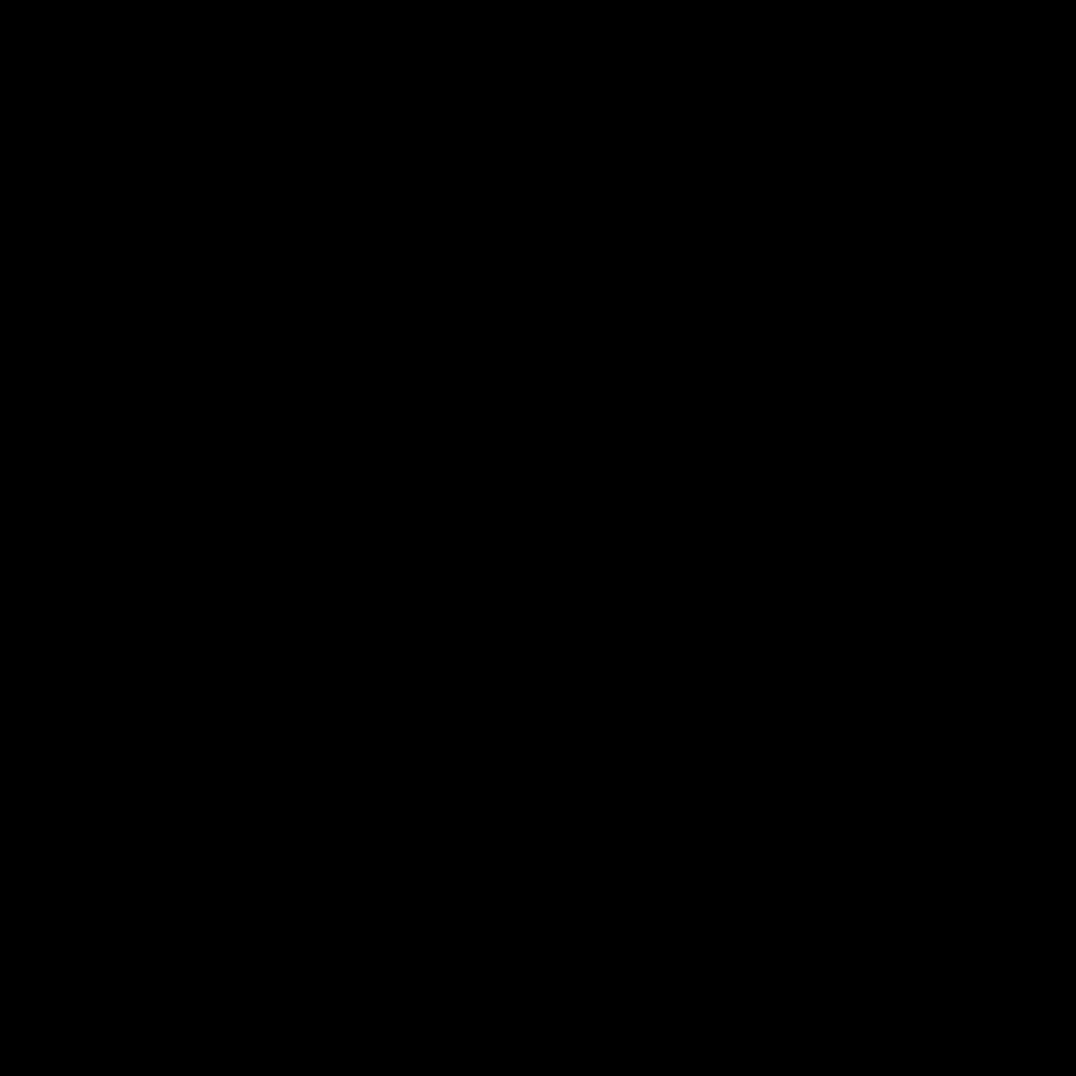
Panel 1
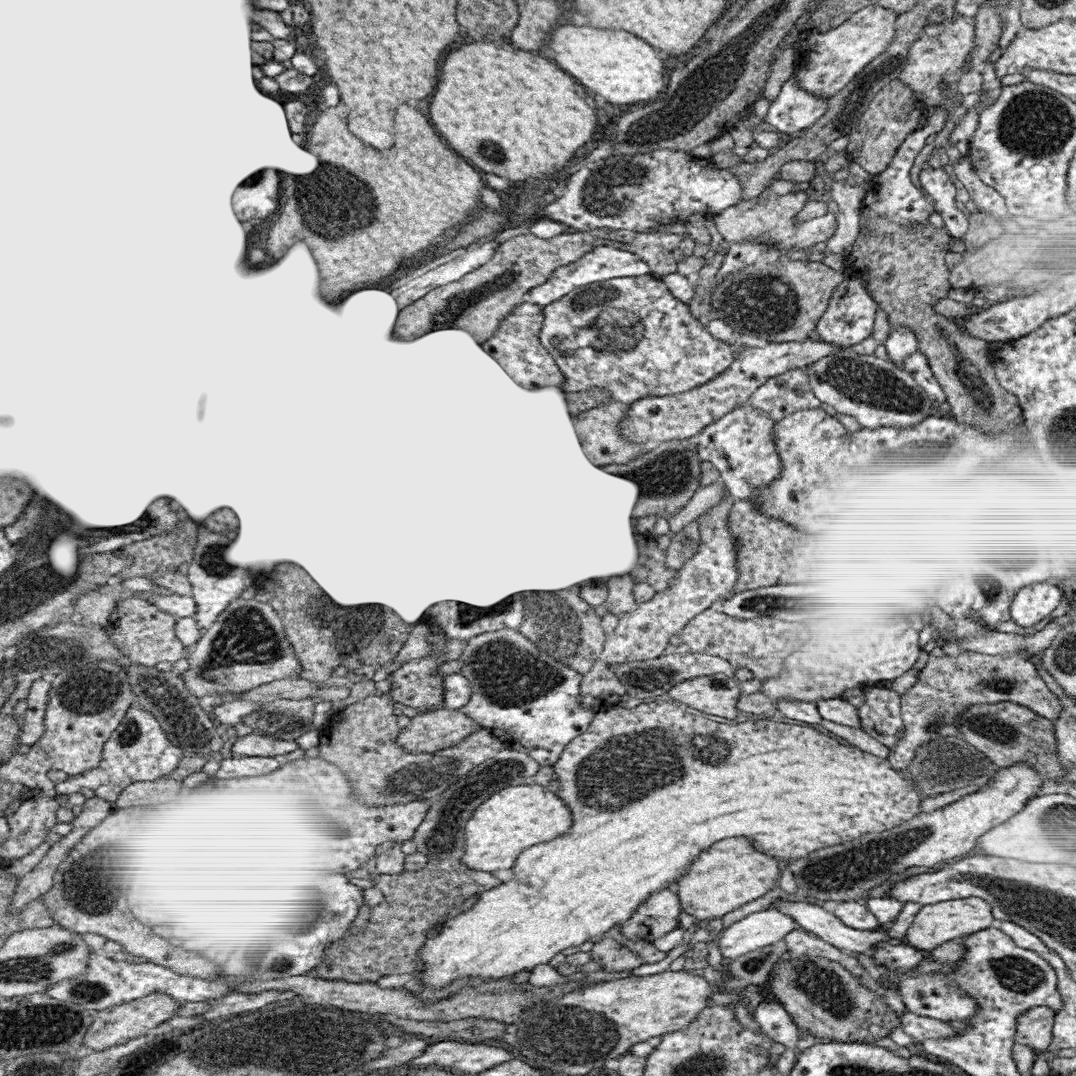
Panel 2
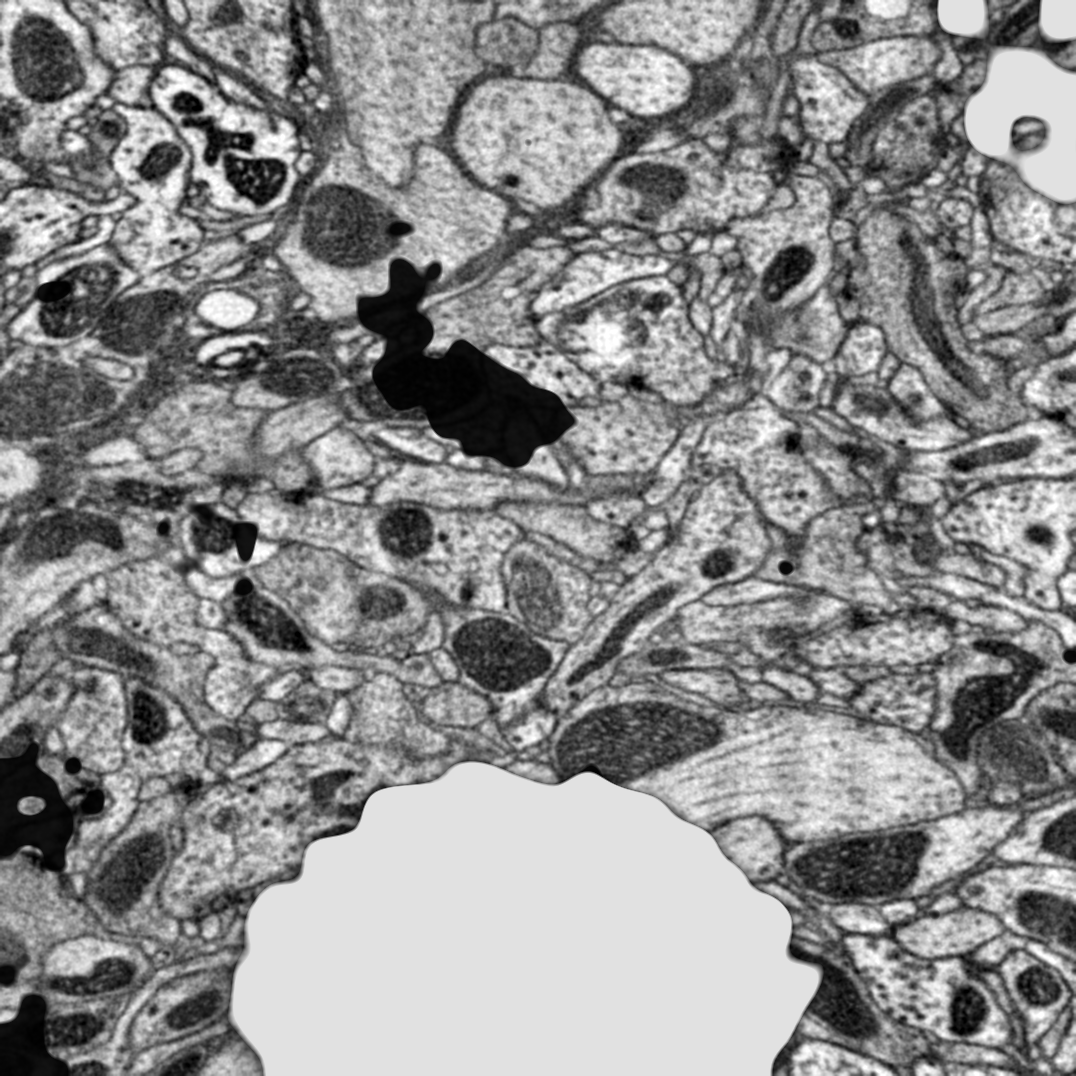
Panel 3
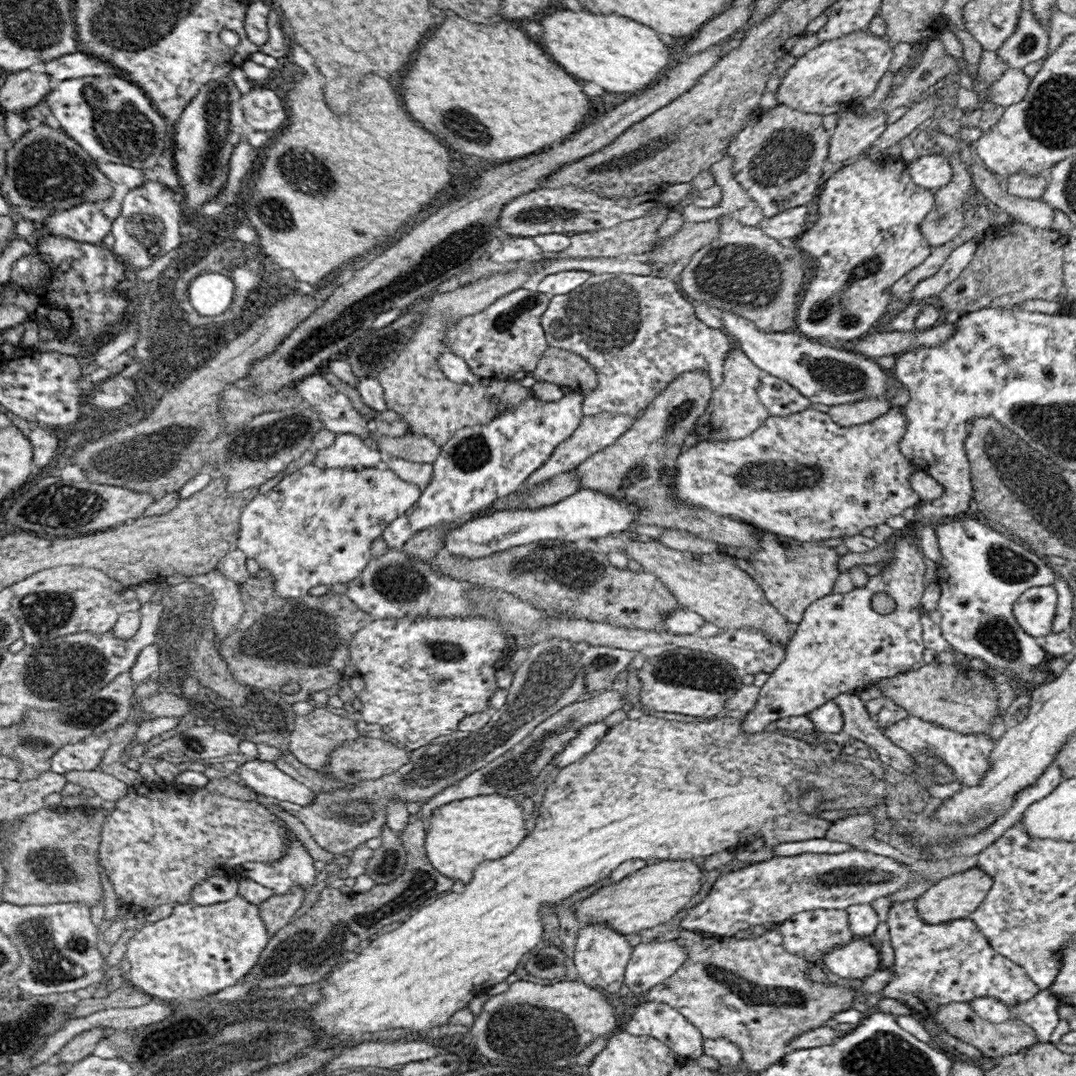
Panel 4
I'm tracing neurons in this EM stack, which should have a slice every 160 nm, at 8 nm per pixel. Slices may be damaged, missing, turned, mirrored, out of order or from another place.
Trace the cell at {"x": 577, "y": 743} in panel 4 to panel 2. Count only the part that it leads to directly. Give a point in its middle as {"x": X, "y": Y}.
{"x": 532, "y": 703}

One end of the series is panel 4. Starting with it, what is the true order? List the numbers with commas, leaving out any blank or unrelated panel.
4, 2, 3

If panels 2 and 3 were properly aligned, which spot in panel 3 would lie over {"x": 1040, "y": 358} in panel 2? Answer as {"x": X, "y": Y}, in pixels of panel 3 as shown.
{"x": 1049, "y": 386}

